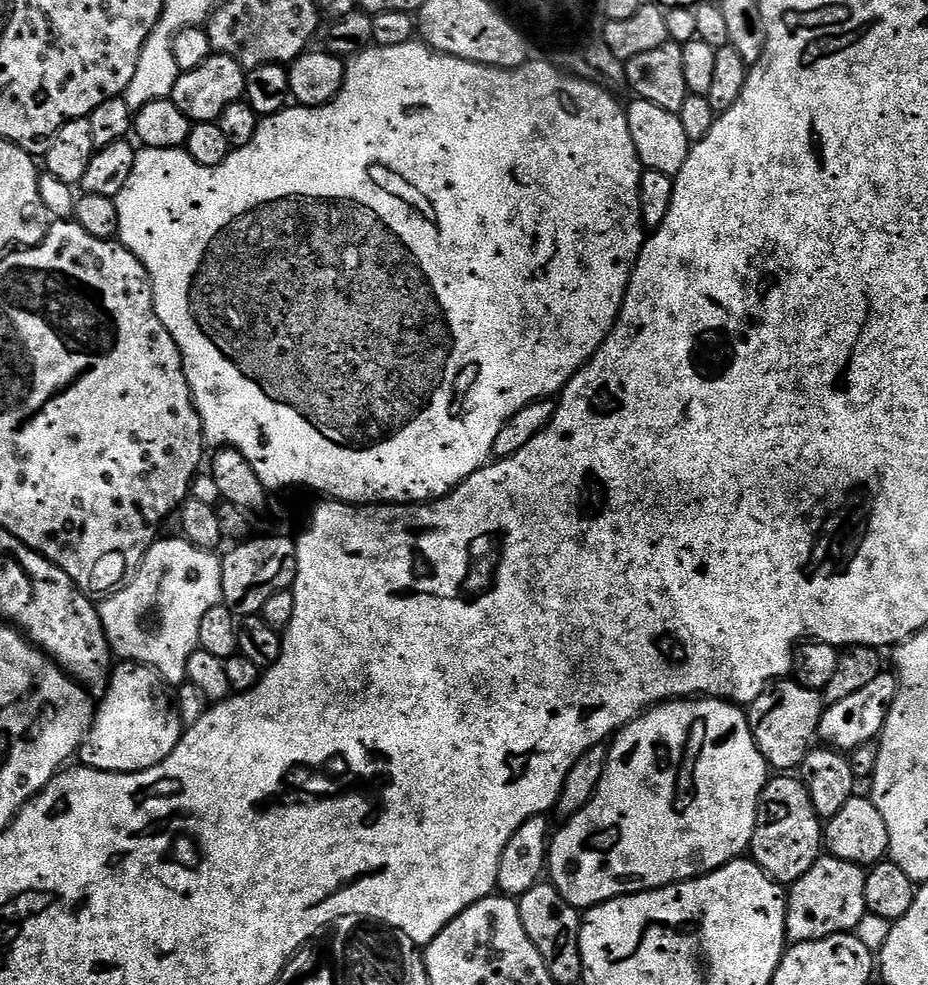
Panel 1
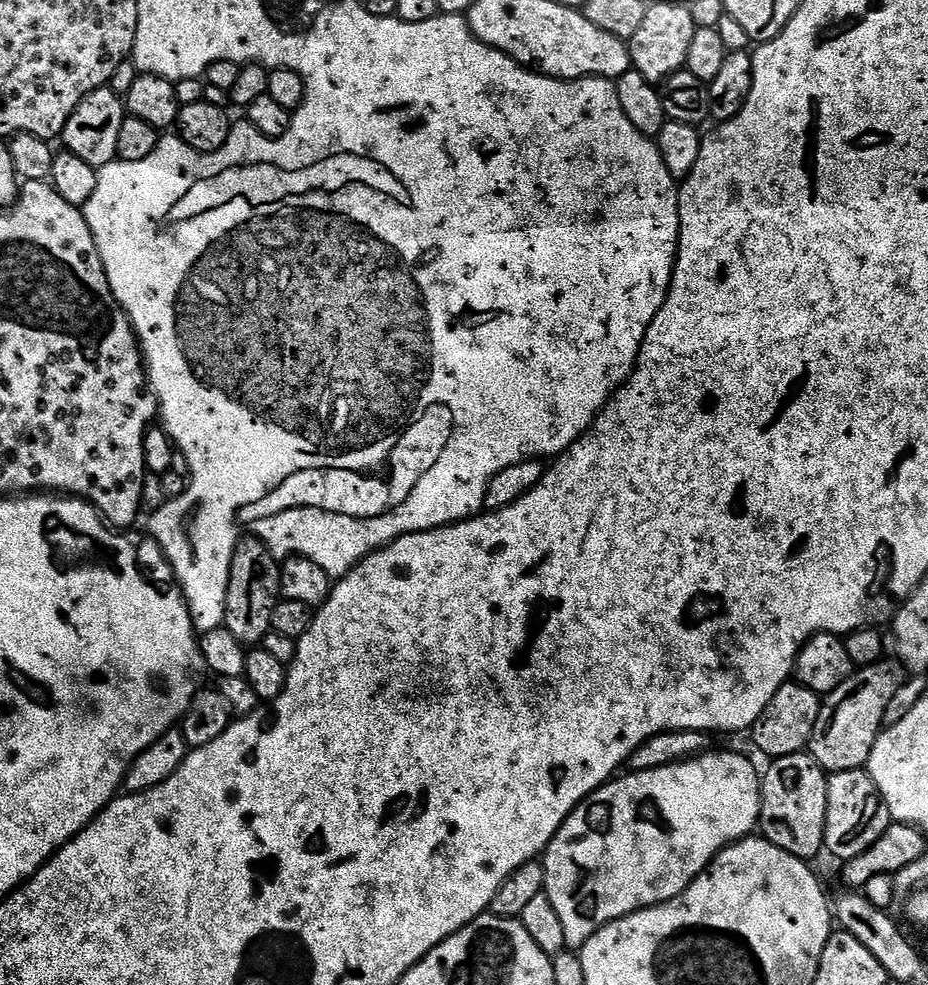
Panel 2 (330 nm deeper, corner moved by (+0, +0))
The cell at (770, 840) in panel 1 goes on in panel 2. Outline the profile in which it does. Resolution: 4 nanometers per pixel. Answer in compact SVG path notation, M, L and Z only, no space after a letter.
M795 752L793 756L778 756L771 761L768 769L763 769L760 781L760 823L759 831L765 840L774 842L786 854L794 854L800 860L809 862L819 852L825 851L824 831L826 830L826 806L828 805L828 776L824 768L811 754Z

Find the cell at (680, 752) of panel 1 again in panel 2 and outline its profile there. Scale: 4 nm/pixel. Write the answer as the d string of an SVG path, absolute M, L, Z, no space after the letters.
M709 750L703 756L693 756L692 759L681 760L678 764L651 768L645 772L629 771L627 775L613 778L607 784L603 784L597 792L590 793L566 818L564 825L557 830L554 838L542 853L544 866L543 892L550 898L550 903L554 905L554 910L558 913L558 918L562 922L566 933L568 948L572 950L583 948L589 938L602 926L606 926L623 916L629 916L632 912L641 912L642 909L652 908L655 904L664 904L667 900L672 900L678 894L685 892L691 886L693 880L702 875L704 869L712 863L718 853L724 848L730 847L731 844L736 844L744 837L753 835L760 823L761 773L758 768L756 772L755 766L746 757L739 756L736 752Z

